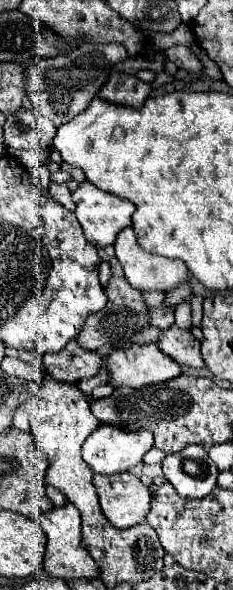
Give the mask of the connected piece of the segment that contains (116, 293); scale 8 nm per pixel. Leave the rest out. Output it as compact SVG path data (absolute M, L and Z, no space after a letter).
M112 276L108 286L104 288L106 296L108 296L108 304L104 310L96 312L96 314L90 314L88 320L84 322L80 334L76 336L76 342L80 346L84 346L86 350L96 350L104 344L108 346L116 346L118 342L124 342L128 340L132 334L136 334L136 330L140 328L146 328L148 326L148 312L146 312L146 304L142 300L142 292L128 286L126 278L116 278Z

